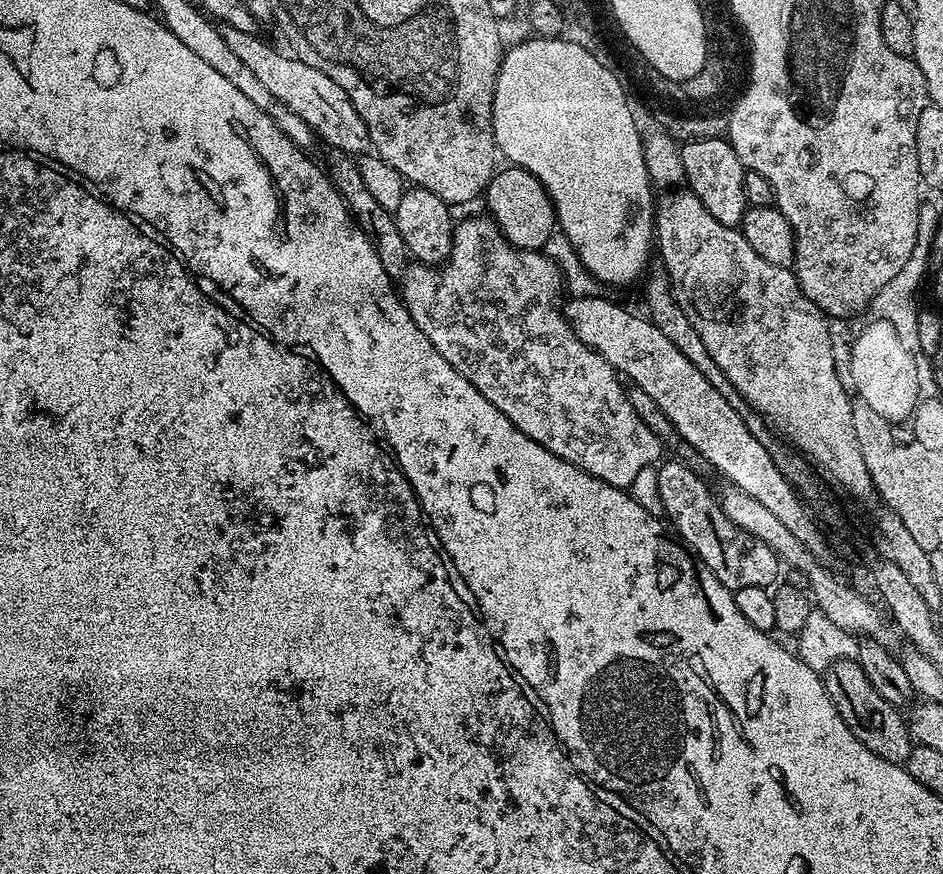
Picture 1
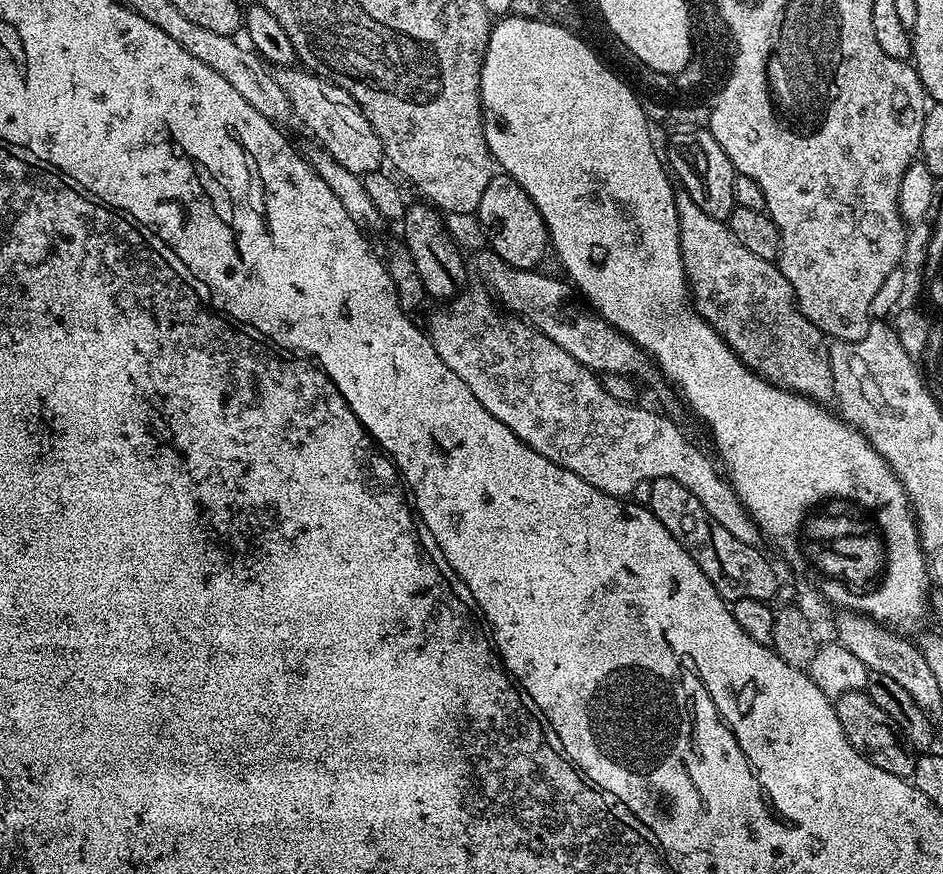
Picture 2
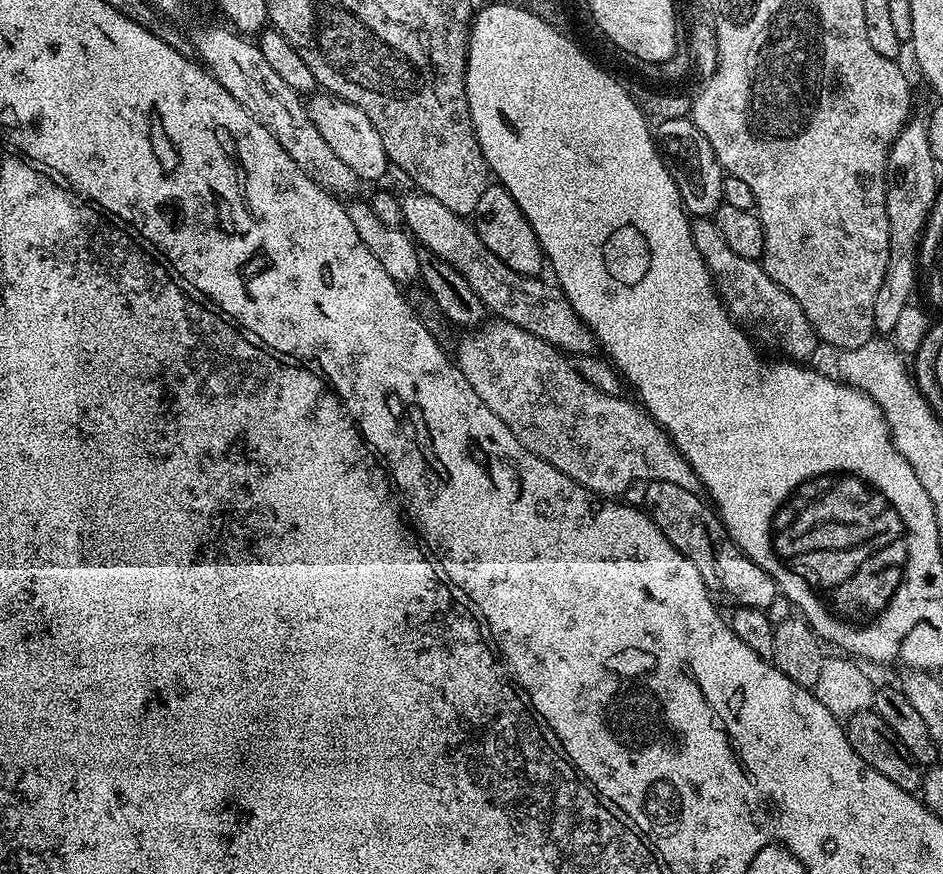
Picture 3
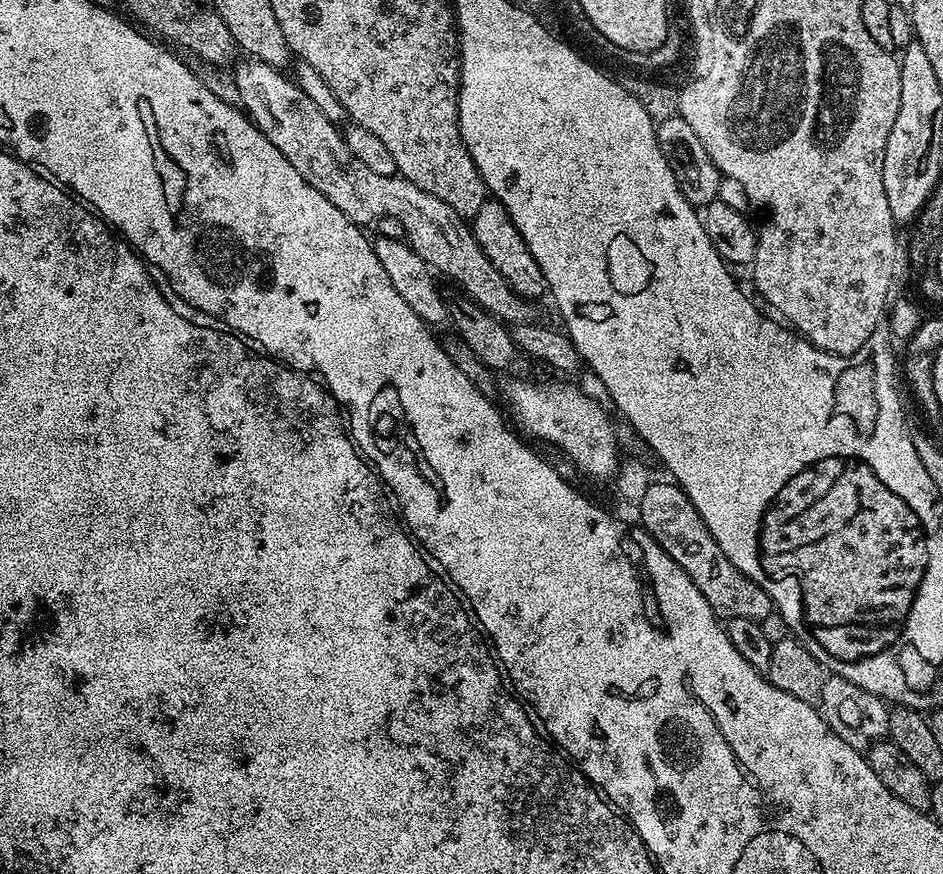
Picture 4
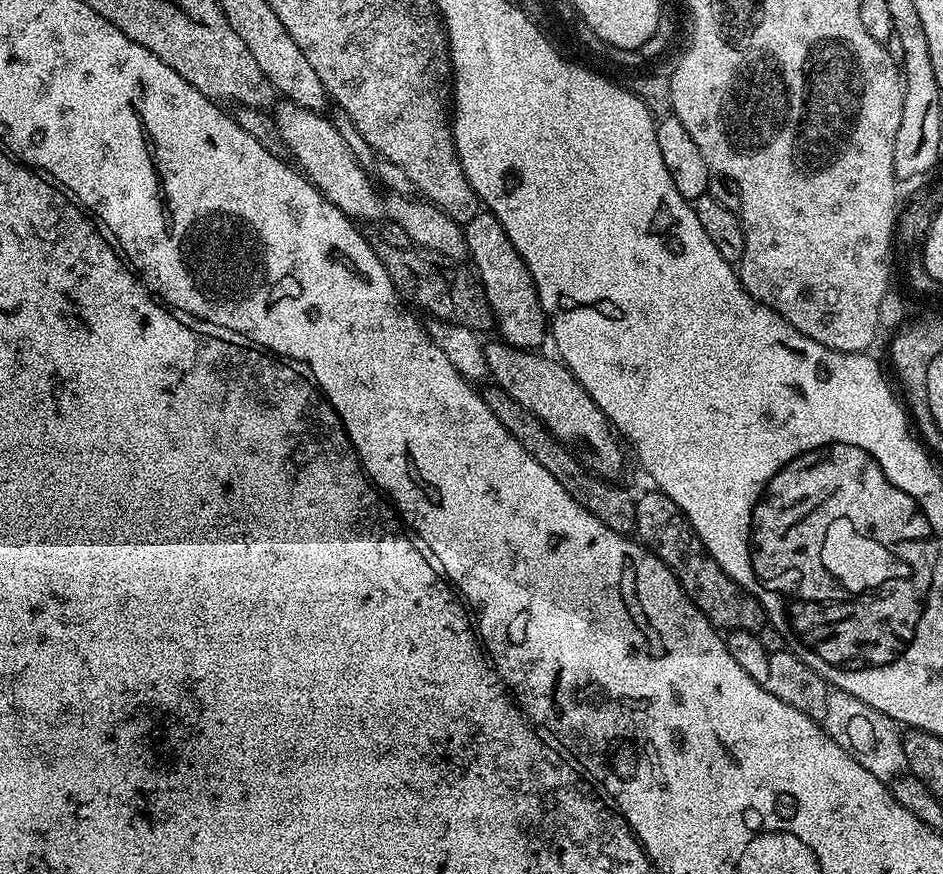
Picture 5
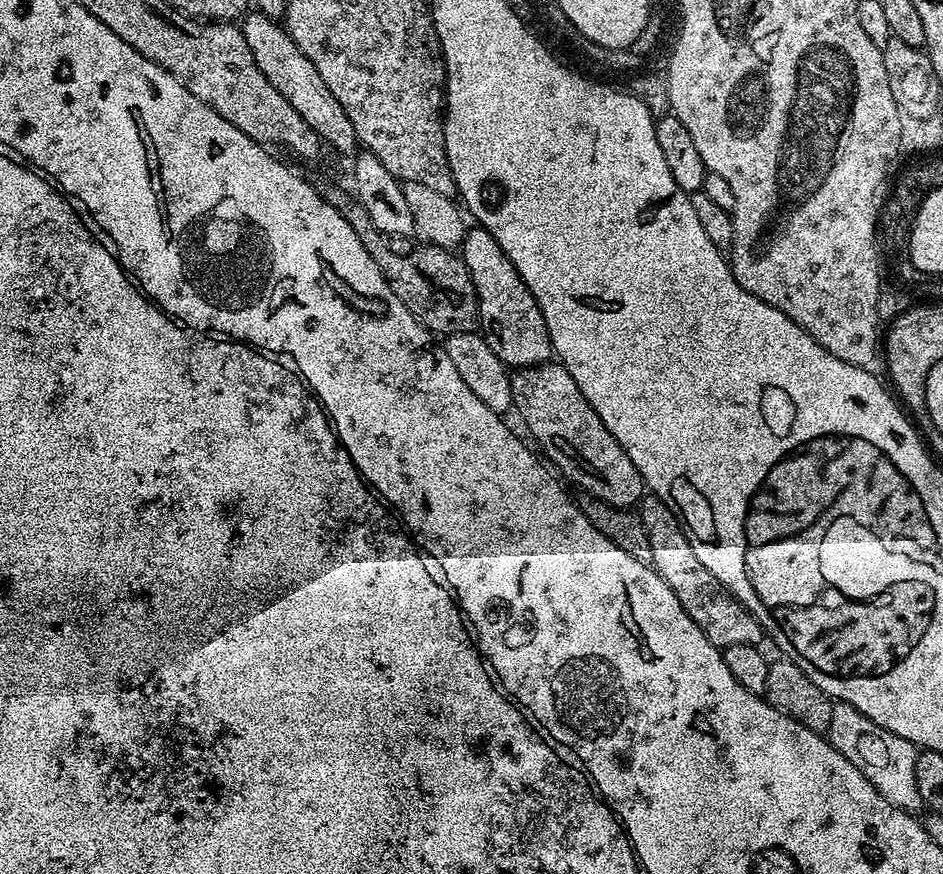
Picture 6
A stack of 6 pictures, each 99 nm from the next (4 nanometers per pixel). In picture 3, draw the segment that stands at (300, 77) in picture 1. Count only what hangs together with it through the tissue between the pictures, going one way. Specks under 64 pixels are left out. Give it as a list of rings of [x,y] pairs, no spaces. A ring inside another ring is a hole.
[[[320,90],[307,97],[306,107],[310,122],[318,126],[318,134],[322,134],[326,146],[330,146],[330,150],[334,150],[334,154],[338,154],[338,158],[342,158],[342,162],[346,162],[346,166],[350,166],[350,170],[358,174],[361,182],[380,180],[387,174],[390,161],[386,146],[382,146],[382,137],[378,135],[378,130],[374,130],[374,122],[370,122],[370,118],[366,118],[366,114],[358,110],[358,106],[332,95],[331,92]]]

